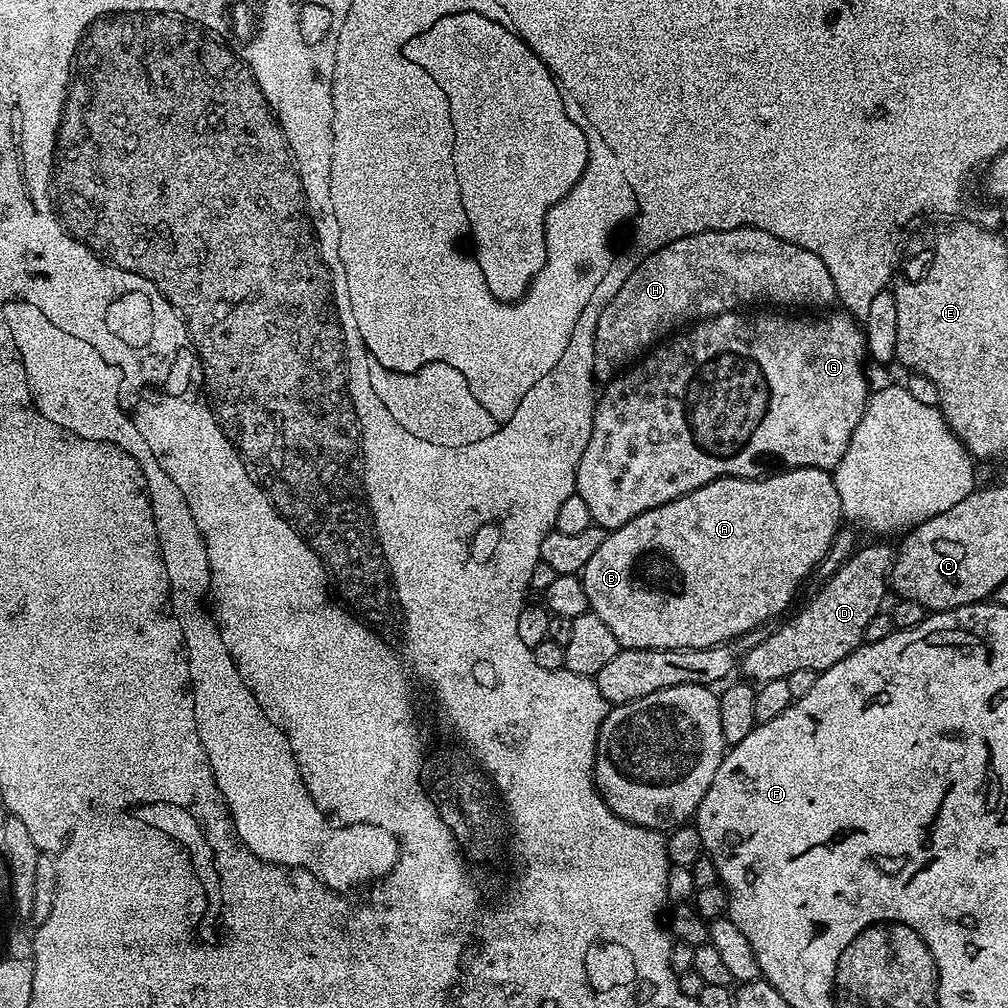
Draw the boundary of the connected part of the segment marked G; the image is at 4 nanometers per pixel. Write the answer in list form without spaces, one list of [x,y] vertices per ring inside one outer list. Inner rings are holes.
[[[736,310],[709,316],[684,330],[689,332],[681,331],[665,339],[659,346],[653,347],[639,362],[633,363],[627,370],[621,371],[607,381],[603,385],[604,393],[601,396],[599,393],[595,401],[590,442],[586,442],[586,450],[582,450],[582,458],[578,462],[576,471],[575,495],[581,496],[586,502],[593,525],[605,530],[621,528],[623,524],[630,522],[630,518],[638,518],[638,514],[646,510],[654,510],[654,506],[662,506],[674,498],[684,496],[687,492],[693,492],[710,482],[720,480],[723,476],[759,478],[769,475],[773,470],[789,468],[835,470],[838,462],[842,462],[842,454],[846,454],[846,446],[850,446],[850,438],[868,404],[870,387],[868,388],[868,380],[864,377],[866,353],[861,325],[857,321],[855,324],[844,312],[831,312],[813,315],[816,316],[813,320],[803,320],[800,317],[803,315],[800,314],[756,316],[753,320],[747,320],[746,317],[740,316],[744,314]]]

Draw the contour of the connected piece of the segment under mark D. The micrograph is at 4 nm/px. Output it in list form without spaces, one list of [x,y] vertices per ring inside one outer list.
[[[888,542],[876,543],[880,544],[857,547],[856,553],[823,581],[820,593],[801,612],[793,611],[781,628],[765,635],[744,653],[738,668],[749,676],[745,676],[749,681],[761,685],[771,680],[787,680],[794,670],[814,670],[819,674],[865,643],[868,627],[879,614],[884,595],[889,595],[894,559],[893,545],[891,548],[884,544]]]

